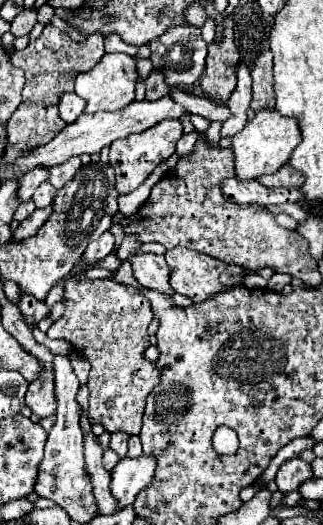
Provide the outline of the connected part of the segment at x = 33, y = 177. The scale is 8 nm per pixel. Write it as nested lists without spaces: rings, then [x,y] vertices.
[[[35,167],[35,169],[29,169],[21,181],[19,181],[19,199],[21,201],[29,201],[31,195],[35,193],[35,189],[49,179],[49,169],[45,167]]]

